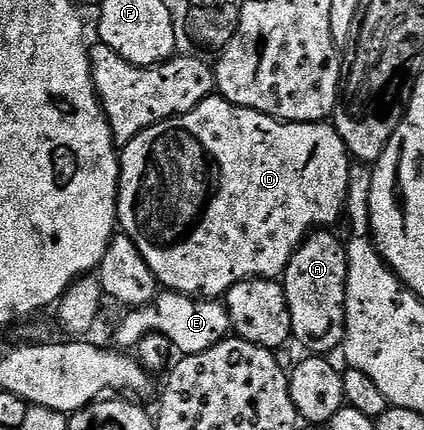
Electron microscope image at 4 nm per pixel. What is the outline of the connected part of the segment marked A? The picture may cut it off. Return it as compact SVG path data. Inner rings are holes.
M326 229L311 232L292 254L282 276L283 291L291 313L293 338L314 355L330 355L343 344L345 337L348 252L345 242L332 233Z

